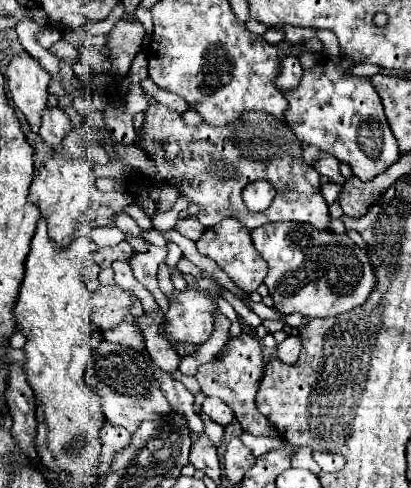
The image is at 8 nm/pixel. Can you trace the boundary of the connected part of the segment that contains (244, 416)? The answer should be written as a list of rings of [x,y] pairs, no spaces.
[[[244,332],[242,336],[228,338],[226,346],[228,346],[228,352],[222,358],[200,366],[200,370],[196,374],[200,388],[204,390],[206,396],[214,396],[214,398],[220,398],[222,402],[226,402],[244,432],[254,434],[254,436],[276,436],[278,432],[274,432],[274,424],[270,424],[270,420],[266,420],[254,406],[258,384],[260,384],[262,372],[264,372],[262,348],[260,348],[258,340]]]

